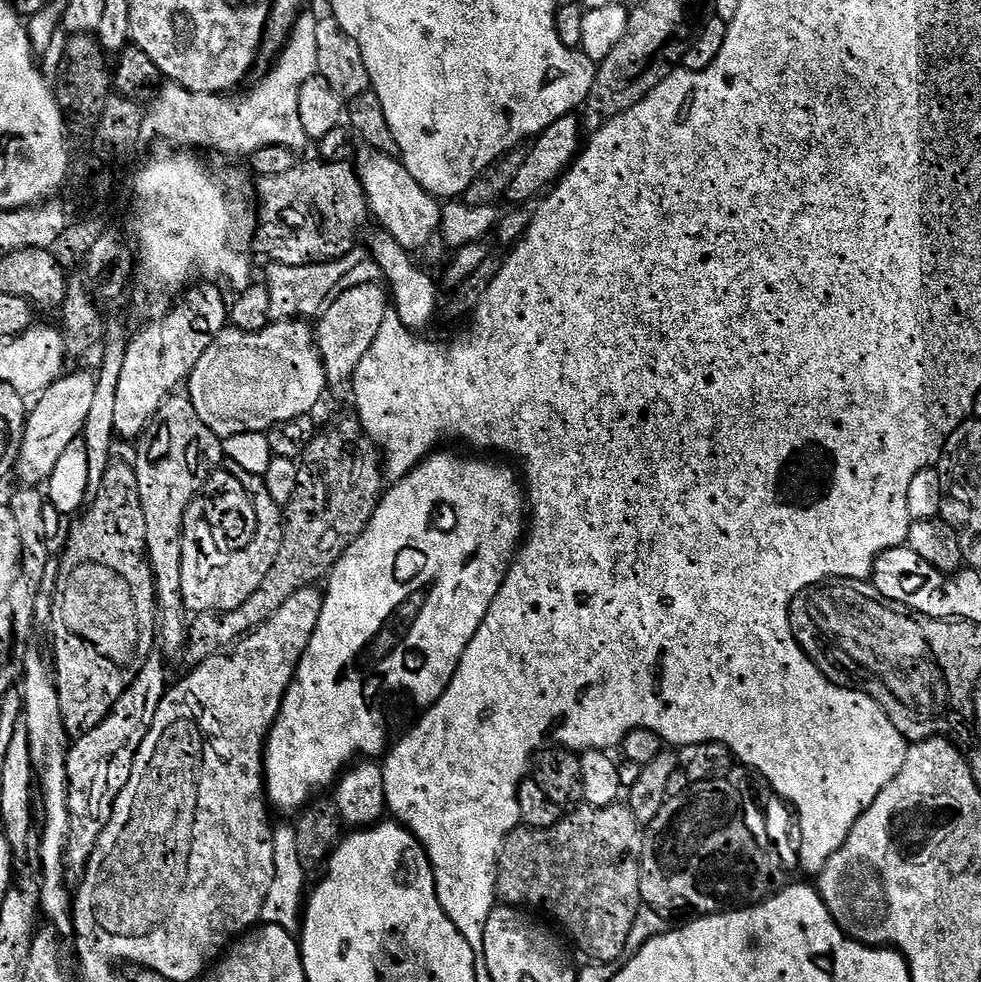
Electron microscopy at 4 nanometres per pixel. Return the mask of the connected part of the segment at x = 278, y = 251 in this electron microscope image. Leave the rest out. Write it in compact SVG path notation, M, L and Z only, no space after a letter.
M313 158L309 164L297 163L294 170L278 178L259 178L256 196L260 199L260 212L255 213L256 231L254 248L264 256L269 256L277 265L284 268L310 267L342 259L352 248L357 247L360 231L370 220L368 199L360 181L360 173L351 163L327 164Z

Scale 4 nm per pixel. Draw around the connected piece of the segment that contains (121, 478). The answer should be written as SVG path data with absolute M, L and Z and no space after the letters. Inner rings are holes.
M120 462L113 463L112 467L106 470L106 478L102 478L102 486L94 493L94 499L91 501L91 504L83 515L79 517L81 520L73 526L72 533L68 536L68 545L64 548L64 561L58 564L58 599L55 601L50 621L52 640L56 643L55 685L60 692L61 714L64 717L65 728L69 737L72 738L86 735L88 731L94 730L111 714L114 705L122 698L124 692L127 691L135 679L138 678L139 672L145 666L148 656L153 653L158 644L156 579L152 577L152 566L148 562L146 514L142 514L142 498L138 490L138 478L136 477L135 467L128 465L127 468L126 465L120 464Z

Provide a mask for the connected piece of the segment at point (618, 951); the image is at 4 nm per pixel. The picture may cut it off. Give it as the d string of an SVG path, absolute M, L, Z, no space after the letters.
M587 806L581 807L579 810L573 811L571 813L572 816L569 818L564 818L561 819L560 823L553 829L547 831L547 832L533 832L531 830L517 830L512 833L511 836L509 836L508 840L504 844L504 849L502 850L502 854L500 855L500 874L497 877L497 887L498 887L498 896L501 901L505 905L511 906L513 909L516 910L524 910L527 909L527 904L529 904L530 907L532 908L537 908L538 911L540 912L545 912L546 915L548 916L556 916L556 920L558 923L561 924L562 927L565 928L566 931L568 931L568 936L570 939L573 940L574 943L577 944L578 947L581 948L582 951L585 952L587 959L589 961L595 962L597 964L602 964L602 963L610 963L615 965L617 963L617 959L619 958L620 955L623 954L624 951L627 950L628 948L628 939L631 938L632 936L632 927L635 926L637 927L638 921L641 919L642 916L642 901L640 899L640 874L642 871L642 861L645 859L646 856L646 848L644 852L644 832L645 829L641 826L639 822L634 818L634 814L632 813L631 808L627 806L613 806L610 808L590 808Z

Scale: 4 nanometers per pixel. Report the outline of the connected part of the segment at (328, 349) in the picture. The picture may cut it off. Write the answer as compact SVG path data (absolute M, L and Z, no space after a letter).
M379 283L359 284L353 288L344 288L323 309L315 325L316 342L320 357L324 360L324 369L329 385L347 385L358 370L358 362L366 358L366 350L374 346L374 338L384 330L384 321L390 316L390 296Z

